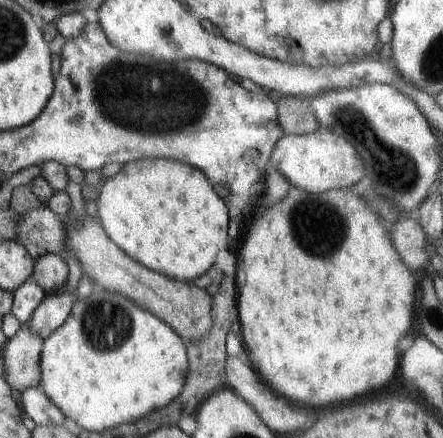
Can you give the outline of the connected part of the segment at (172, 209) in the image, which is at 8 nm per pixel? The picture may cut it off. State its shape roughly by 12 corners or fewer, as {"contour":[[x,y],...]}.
{"contour":[[155,158],[101,185],[107,233],[193,282],[227,250],[229,205],[202,170]]}

